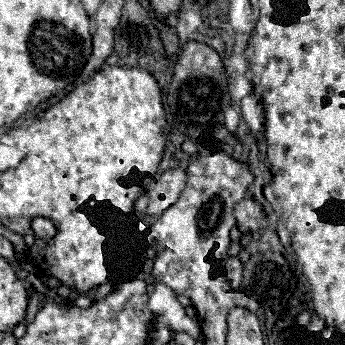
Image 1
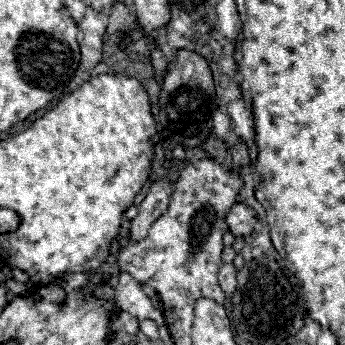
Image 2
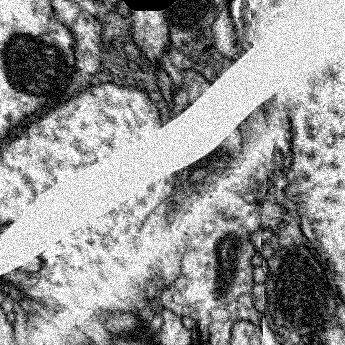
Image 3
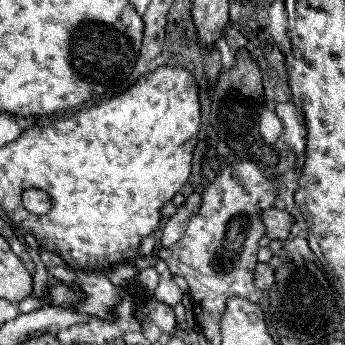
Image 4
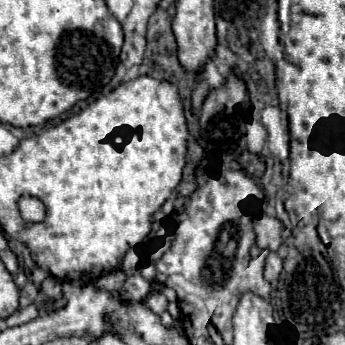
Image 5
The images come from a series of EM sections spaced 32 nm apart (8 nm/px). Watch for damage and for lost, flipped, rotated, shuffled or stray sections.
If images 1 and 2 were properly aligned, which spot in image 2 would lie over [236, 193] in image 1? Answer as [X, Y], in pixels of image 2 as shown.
[227, 198]

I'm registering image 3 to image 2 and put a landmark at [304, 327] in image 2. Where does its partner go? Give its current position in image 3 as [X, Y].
[339, 312]

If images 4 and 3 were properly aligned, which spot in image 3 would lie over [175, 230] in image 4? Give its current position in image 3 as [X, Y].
[171, 272]

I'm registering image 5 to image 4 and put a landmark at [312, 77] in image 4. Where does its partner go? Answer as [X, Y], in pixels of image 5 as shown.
[301, 82]

